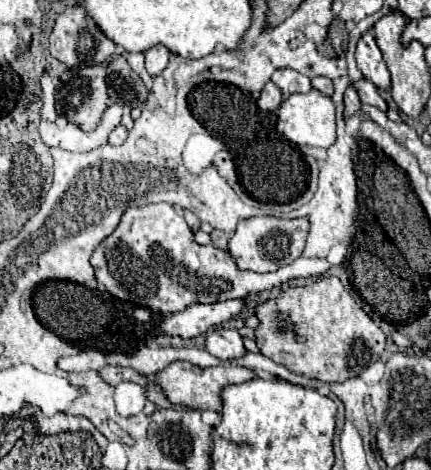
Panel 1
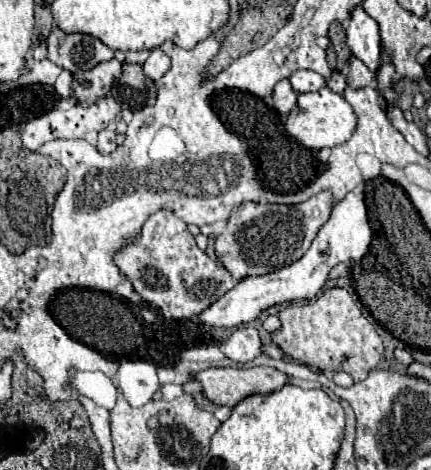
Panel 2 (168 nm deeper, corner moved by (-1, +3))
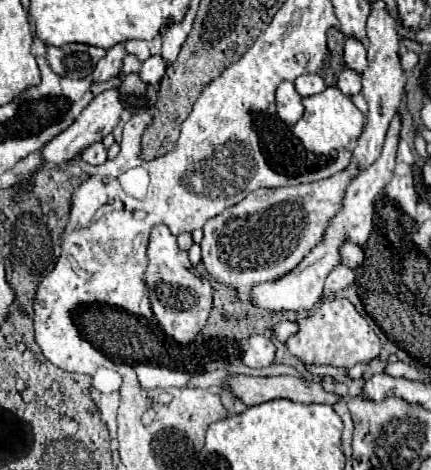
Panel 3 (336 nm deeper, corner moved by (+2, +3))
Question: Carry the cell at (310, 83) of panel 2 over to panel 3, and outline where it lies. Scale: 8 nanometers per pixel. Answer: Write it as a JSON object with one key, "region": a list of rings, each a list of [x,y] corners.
{"region":[[[318,74],[298,76],[298,78],[294,80],[294,86],[296,86],[296,90],[298,90],[298,94],[300,94],[302,98],[314,96],[314,94],[320,94],[320,92],[326,90],[326,84],[324,84],[324,80],[322,80]]]}

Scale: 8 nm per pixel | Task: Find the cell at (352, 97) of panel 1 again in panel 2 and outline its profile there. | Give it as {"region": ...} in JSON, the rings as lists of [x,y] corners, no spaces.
{"region":[[[357,58],[351,60],[351,72],[347,76],[347,82],[349,82],[349,88],[365,88],[371,80],[375,78],[375,74]]]}

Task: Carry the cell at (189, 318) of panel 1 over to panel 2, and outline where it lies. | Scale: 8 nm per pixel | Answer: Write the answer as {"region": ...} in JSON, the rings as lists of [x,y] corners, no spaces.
{"region":[[[347,194],[331,212],[331,218],[321,226],[317,238],[313,240],[311,248],[293,264],[253,278],[243,278],[233,290],[229,290],[223,298],[213,302],[199,314],[199,322],[207,326],[225,326],[237,328],[243,324],[253,322],[265,308],[289,302],[289,300],[309,300],[317,292],[321,292],[329,270],[339,262],[361,260],[371,244],[371,228],[367,218],[367,208],[363,202],[363,194]]]}

